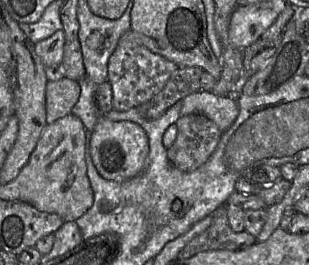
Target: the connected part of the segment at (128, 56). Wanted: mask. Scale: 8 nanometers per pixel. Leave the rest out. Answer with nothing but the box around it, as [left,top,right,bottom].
[108,30,179,111]

